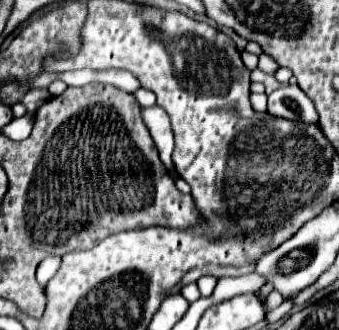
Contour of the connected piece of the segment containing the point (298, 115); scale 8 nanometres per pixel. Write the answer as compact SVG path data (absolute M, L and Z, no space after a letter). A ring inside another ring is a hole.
M280 86L268 96L268 114L276 118L288 118L296 122L318 124L318 112L314 102L298 86Z

